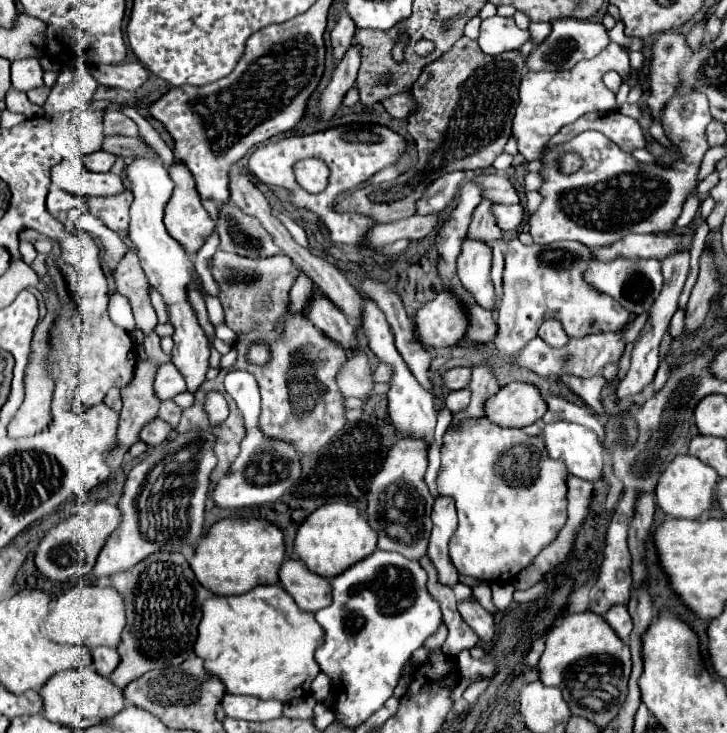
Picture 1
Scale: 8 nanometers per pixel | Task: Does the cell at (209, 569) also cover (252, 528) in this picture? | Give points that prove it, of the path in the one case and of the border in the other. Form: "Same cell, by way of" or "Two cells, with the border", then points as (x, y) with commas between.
Same cell, by way of (212, 570), (238, 568), (252, 557)

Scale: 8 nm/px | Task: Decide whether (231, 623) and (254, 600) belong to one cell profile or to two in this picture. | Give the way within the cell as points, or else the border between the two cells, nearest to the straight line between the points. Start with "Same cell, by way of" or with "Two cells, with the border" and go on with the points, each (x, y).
Same cell, by way of (250, 620)

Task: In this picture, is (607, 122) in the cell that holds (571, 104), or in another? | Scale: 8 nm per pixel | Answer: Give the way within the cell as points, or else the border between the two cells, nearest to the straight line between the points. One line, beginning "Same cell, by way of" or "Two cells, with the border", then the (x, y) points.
Two cells, with the border (545, 151), (545, 145), (551, 137), (554, 137), (563, 127), (575, 124), (577, 119), (580, 119), (583, 115), (592, 112), (618, 110)

